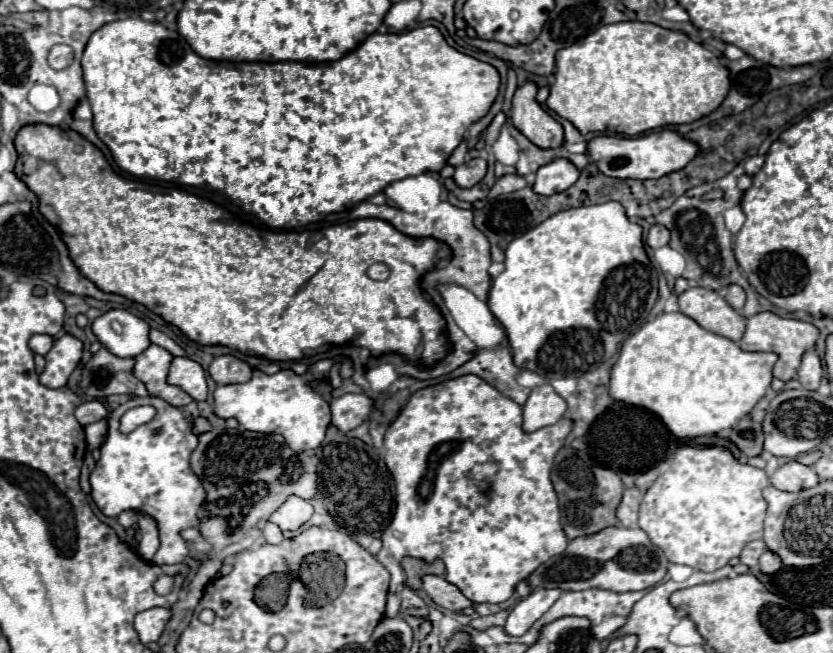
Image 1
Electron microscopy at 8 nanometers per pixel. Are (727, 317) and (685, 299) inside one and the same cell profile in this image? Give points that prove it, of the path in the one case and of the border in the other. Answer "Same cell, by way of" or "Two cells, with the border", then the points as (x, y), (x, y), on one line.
Same cell, by way of (705, 319), (694, 304)

